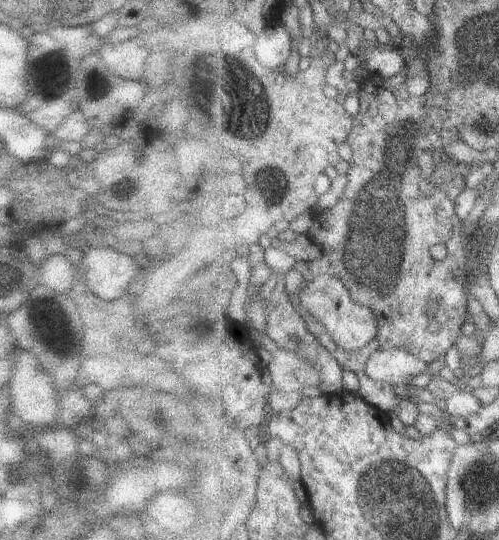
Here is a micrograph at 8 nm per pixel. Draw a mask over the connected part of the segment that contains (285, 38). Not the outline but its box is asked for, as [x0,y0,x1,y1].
[256,27,293,69]

